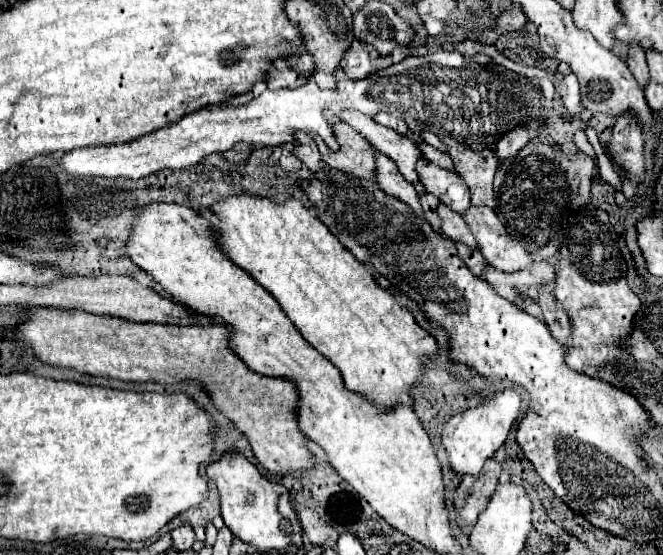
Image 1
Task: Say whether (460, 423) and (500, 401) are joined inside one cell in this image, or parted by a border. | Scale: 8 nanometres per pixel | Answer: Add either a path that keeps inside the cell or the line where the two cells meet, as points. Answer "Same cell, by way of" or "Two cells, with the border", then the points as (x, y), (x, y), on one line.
Same cell, by way of (486, 427)

